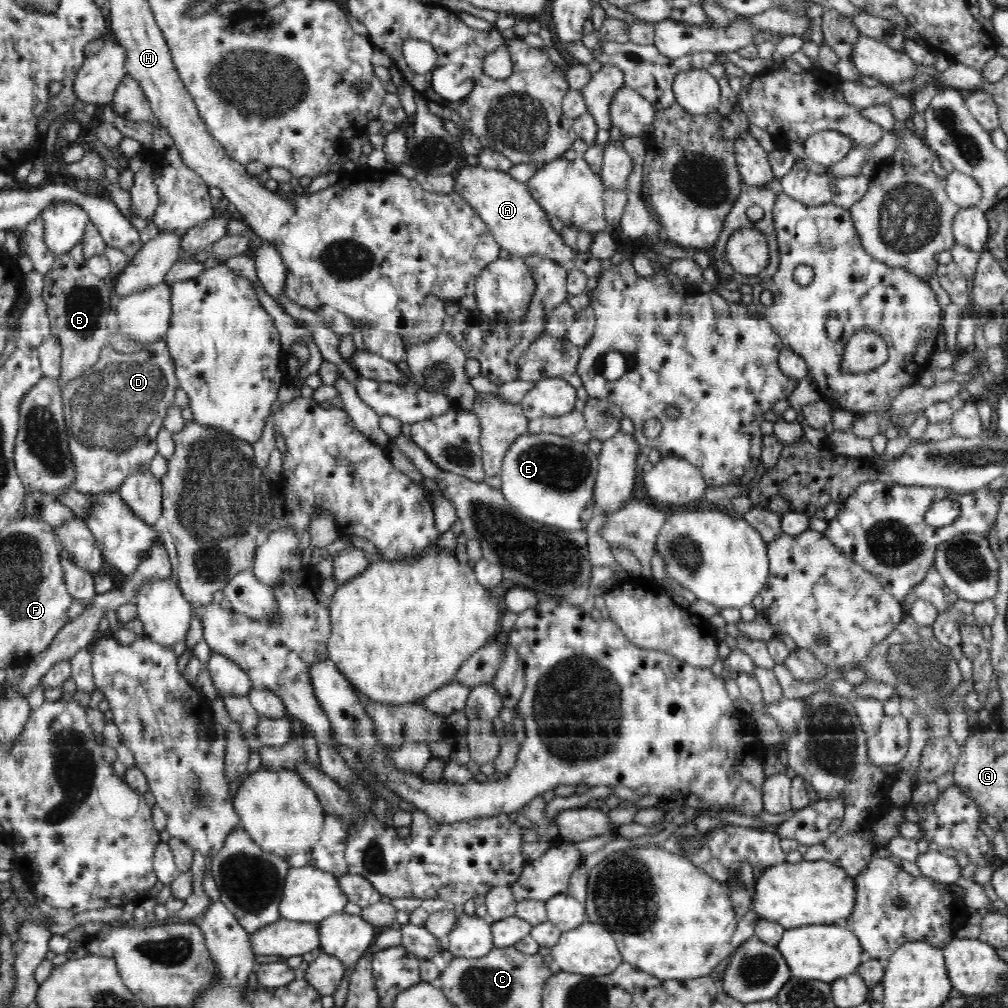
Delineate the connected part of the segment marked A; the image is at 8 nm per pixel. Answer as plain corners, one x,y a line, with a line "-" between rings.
463,163
455,174
454,192
457,192
477,212
486,223
500,248
508,250
511,256
524,258
528,255
540,255
550,258
567,271
578,269
586,276
600,278
602,264
590,251
578,252
570,248
552,225
545,210
534,200
526,183
515,180
510,173
485,169
478,165

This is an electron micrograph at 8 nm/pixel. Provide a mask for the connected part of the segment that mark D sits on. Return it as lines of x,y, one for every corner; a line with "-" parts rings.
162,339
155,342
146,343
145,347
136,351
135,353
121,353
113,350
109,345
100,353
100,358
90,369
86,370
79,378
74,378
68,385
64,386
62,390
63,398
63,413
65,416
65,423
68,430
68,447
70,448
71,457
73,460
75,477
73,480
73,487
83,492
84,494
100,494
108,491
118,491
122,482
134,469
148,469
150,462
156,456
157,444
156,438
161,428
164,428
163,422
169,406
174,405
174,398
176,389
179,386
178,378
175,374
174,360
167,349
166,340

